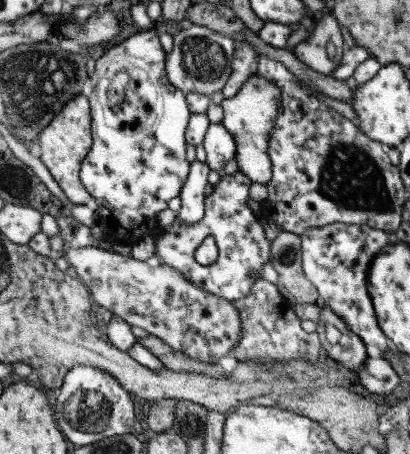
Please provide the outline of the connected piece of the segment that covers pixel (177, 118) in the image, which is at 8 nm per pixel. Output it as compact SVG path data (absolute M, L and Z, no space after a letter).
M168 87L168 93L172 93L172 97L168 95L166 101L168 101L168 105L172 103L172 111L176 111L176 113L172 113L172 117L168 117L170 113L164 111L164 119L160 117L160 127L156 129L156 133L152 133L150 137L144 137L146 141L140 141L140 143L122 143L120 131L112 131L112 129L104 127L104 123L94 121L96 115L92 115L92 125L90 125L91 146L88 154L80 163L78 179L92 197L88 206L96 211L96 225L106 239L113 243L133 246L139 240L149 238L154 216L158 211L168 207L168 201L172 197L178 196L182 183L186 181L189 163L185 157L184 133L191 113L186 106L184 94L174 87Z

